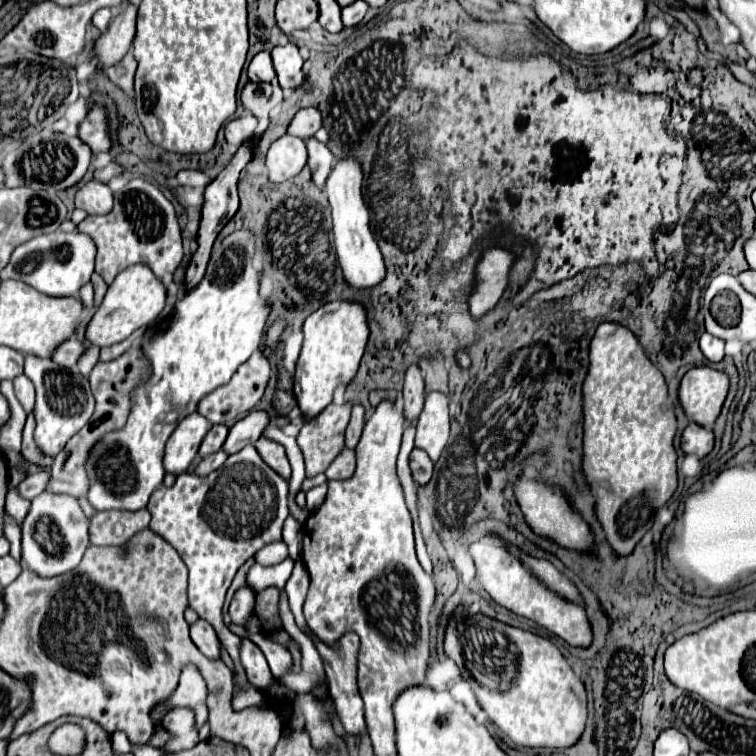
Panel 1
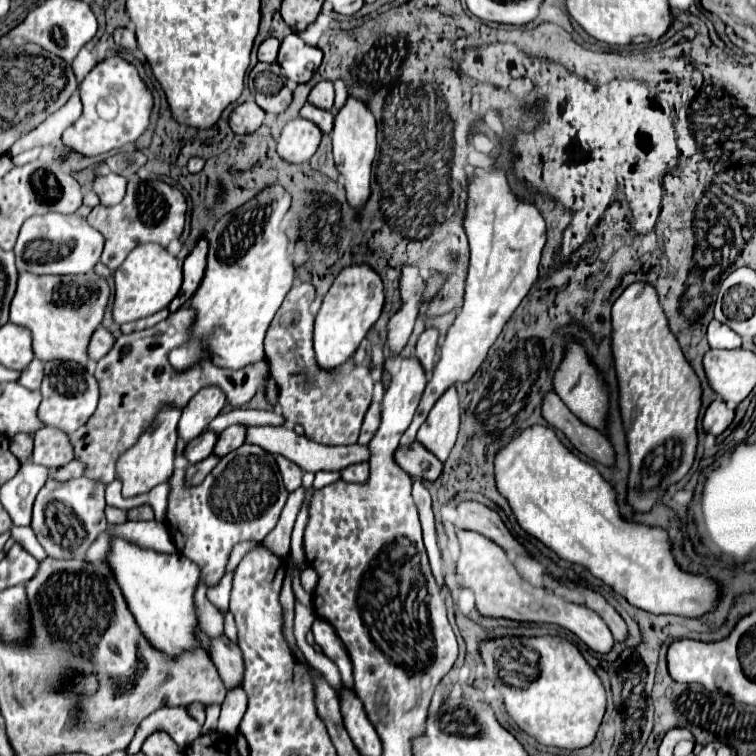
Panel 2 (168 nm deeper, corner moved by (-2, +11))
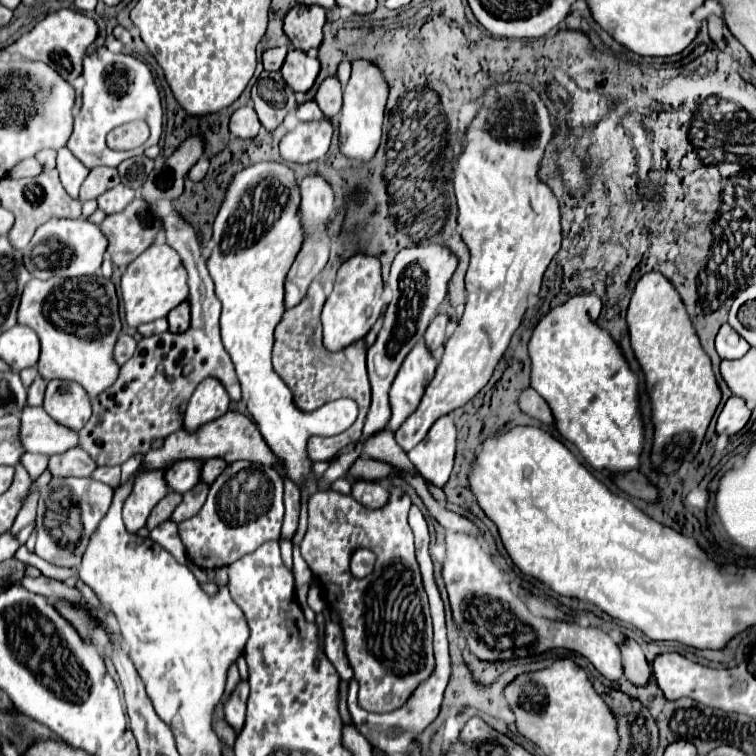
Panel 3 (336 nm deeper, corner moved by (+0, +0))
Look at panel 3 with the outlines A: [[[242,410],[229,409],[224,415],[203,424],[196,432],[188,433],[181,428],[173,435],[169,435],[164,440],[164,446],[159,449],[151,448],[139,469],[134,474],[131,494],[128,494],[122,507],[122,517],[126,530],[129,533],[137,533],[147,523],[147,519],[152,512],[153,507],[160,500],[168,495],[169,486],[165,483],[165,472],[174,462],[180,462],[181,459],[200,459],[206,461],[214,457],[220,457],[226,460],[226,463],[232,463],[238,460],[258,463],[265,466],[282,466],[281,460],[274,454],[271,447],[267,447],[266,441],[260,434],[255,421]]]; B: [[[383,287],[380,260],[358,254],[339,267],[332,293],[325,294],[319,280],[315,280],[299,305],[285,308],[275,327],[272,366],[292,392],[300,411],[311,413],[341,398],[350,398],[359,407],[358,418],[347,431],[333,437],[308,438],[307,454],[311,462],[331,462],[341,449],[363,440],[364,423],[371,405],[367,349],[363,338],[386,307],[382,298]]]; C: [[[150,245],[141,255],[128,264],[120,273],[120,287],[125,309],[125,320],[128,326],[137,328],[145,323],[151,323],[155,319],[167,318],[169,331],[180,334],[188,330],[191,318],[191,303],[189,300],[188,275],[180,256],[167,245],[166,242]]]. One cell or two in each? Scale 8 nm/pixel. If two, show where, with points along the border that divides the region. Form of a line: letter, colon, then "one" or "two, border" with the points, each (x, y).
A: two, border (143, 462), (144, 466), (149, 469), (160, 469), (163, 466), (166, 468)
B: two, border (328, 295), (323, 302), (320, 312), (321, 343), (333, 353), (357, 340), (362, 340)
C: two, border (188, 300), (184, 300), (176, 306), (167, 317)

